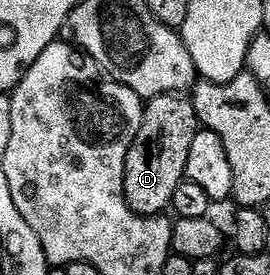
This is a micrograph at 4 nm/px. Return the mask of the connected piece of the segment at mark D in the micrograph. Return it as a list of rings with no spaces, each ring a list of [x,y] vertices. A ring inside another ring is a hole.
[[[162,94],[146,103],[141,132],[137,132],[137,140],[125,160],[123,195],[134,214],[153,218],[171,210],[173,192],[177,192],[177,184],[187,176],[189,147],[200,129],[195,103],[190,97]]]

